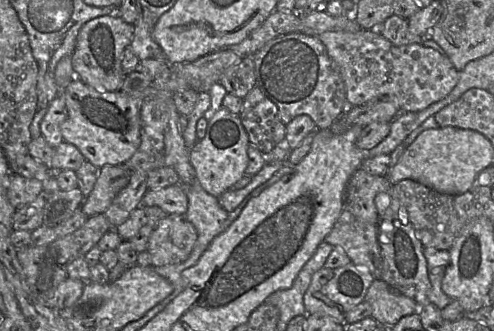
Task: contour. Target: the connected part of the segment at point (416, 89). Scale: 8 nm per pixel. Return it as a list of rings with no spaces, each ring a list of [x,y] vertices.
[[[360,29],[357,32],[326,31],[317,38],[324,44],[344,82],[347,106],[360,106],[370,100],[388,100],[398,106],[398,113],[399,110],[421,111],[445,98],[459,80],[459,71],[445,53],[426,47],[422,43],[396,46],[381,36],[376,29]]]

